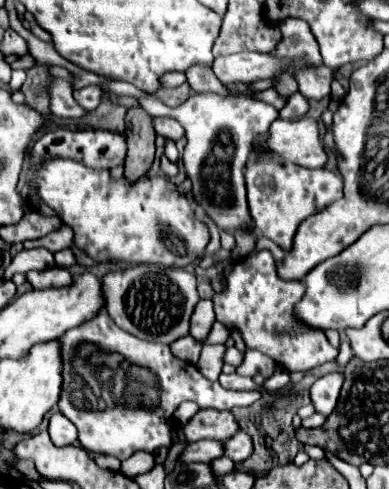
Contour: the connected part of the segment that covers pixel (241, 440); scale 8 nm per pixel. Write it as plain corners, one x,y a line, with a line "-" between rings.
238,431
232,439
224,441
224,455
230,457
232,461
242,461
250,457
250,453
252,453
252,441
242,431

